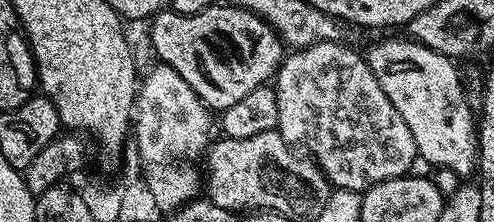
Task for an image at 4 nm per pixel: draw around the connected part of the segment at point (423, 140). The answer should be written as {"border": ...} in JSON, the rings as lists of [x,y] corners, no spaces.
{"border":[[[411,37],[404,39],[384,39],[366,51],[366,58],[374,77],[378,77],[378,85],[382,85],[382,93],[390,97],[390,105],[398,109],[398,117],[406,121],[410,129],[410,137],[414,137],[416,154],[421,160],[432,163],[433,168],[445,167],[455,175],[468,177],[476,170],[476,120],[474,107],[468,104],[468,95],[464,92],[464,83],[460,80],[460,71],[455,62],[448,56],[417,43]]]}

